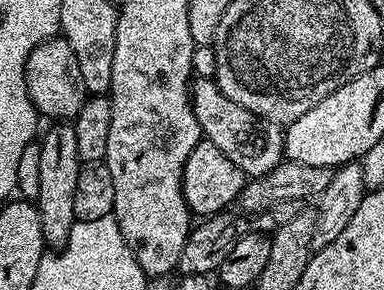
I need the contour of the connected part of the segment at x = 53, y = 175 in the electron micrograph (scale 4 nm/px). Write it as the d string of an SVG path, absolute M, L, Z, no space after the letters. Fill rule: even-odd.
M55 121L44 133L39 148L41 149L41 189L37 206L41 217L43 242L48 248L58 249L66 243L73 225L77 222L73 213L73 193L77 193L77 177L81 160L77 153L77 133L67 121Z

